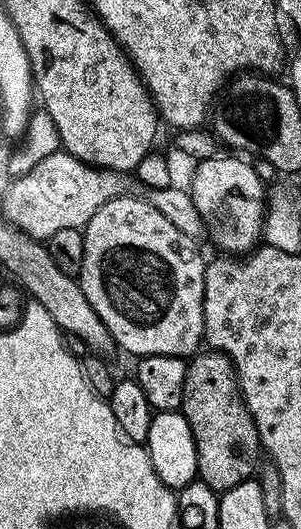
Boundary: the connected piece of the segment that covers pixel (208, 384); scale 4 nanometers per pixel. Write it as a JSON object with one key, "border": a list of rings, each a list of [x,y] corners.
{"border":[[[200,351],[188,361],[179,412],[183,413],[186,423],[190,423],[194,435],[199,480],[207,483],[216,494],[224,494],[255,474],[252,472],[260,457],[262,461],[260,436],[244,402],[234,363],[225,353]]]}

